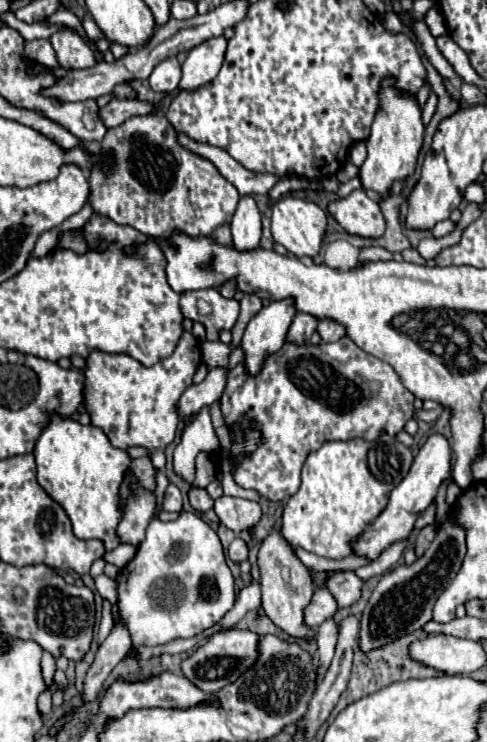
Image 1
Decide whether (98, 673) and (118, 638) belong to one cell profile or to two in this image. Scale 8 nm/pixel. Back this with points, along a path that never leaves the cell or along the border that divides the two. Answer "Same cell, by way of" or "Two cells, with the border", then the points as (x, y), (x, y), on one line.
Same cell, by way of (107, 656)

